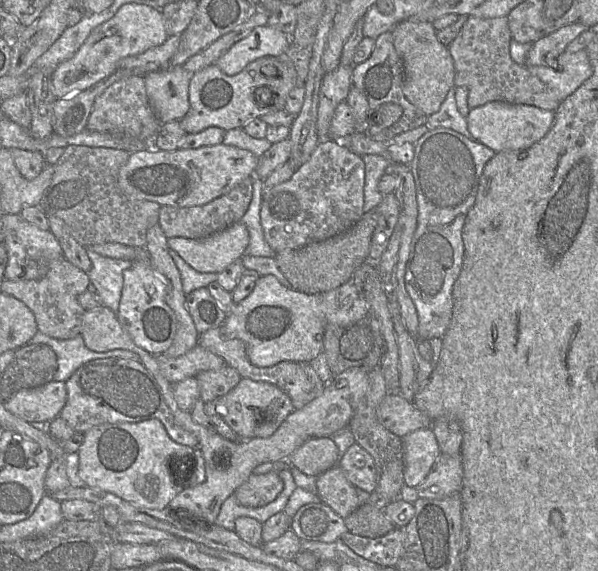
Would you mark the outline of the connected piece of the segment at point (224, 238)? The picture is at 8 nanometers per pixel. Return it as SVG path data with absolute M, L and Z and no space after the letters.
M236 222L228 228L201 239L174 237L167 240L169 248L175 251L188 265L202 273L219 273L228 265L245 254L249 243L249 232L241 222Z

